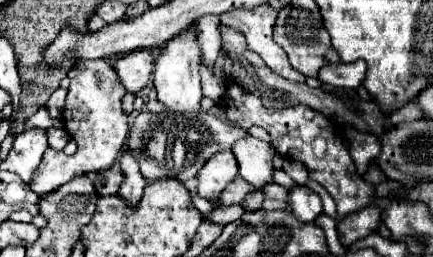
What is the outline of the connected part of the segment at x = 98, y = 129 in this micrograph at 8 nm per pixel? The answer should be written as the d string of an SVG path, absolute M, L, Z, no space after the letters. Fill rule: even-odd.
M79 60L69 70L69 92L67 92L67 104L63 110L63 120L71 120L67 128L67 134L77 142L77 152L73 156L45 156L43 168L45 172L35 172L31 190L37 196L45 196L59 186L67 184L75 176L99 172L101 168L109 168L125 144L127 138L127 116L121 110L121 98L125 96L125 90L121 88L121 82L117 80L117 74L105 60Z

